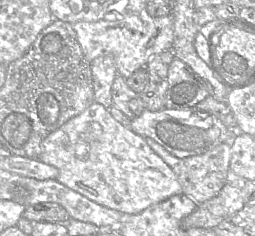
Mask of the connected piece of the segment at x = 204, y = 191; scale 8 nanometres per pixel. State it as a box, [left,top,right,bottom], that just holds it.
[145,138,231,205]

